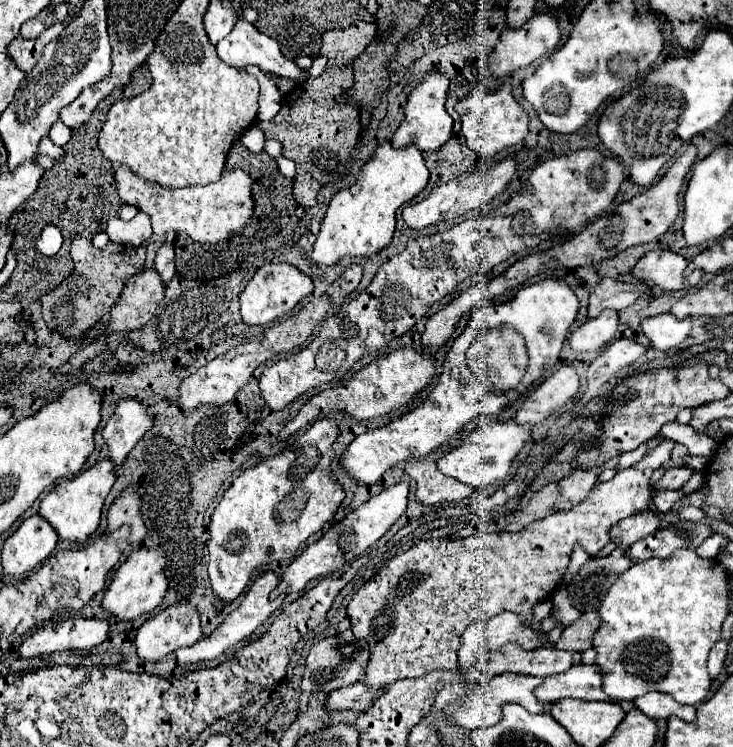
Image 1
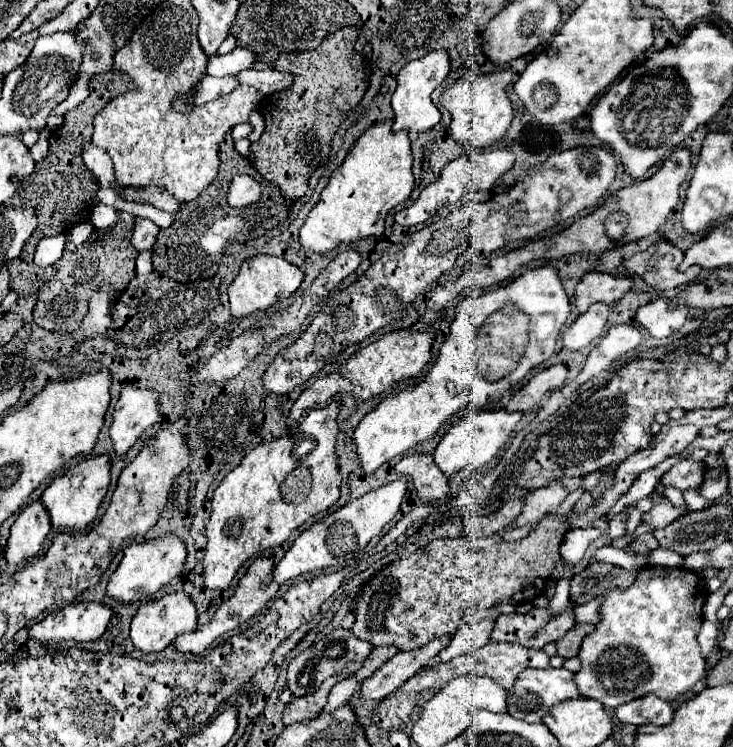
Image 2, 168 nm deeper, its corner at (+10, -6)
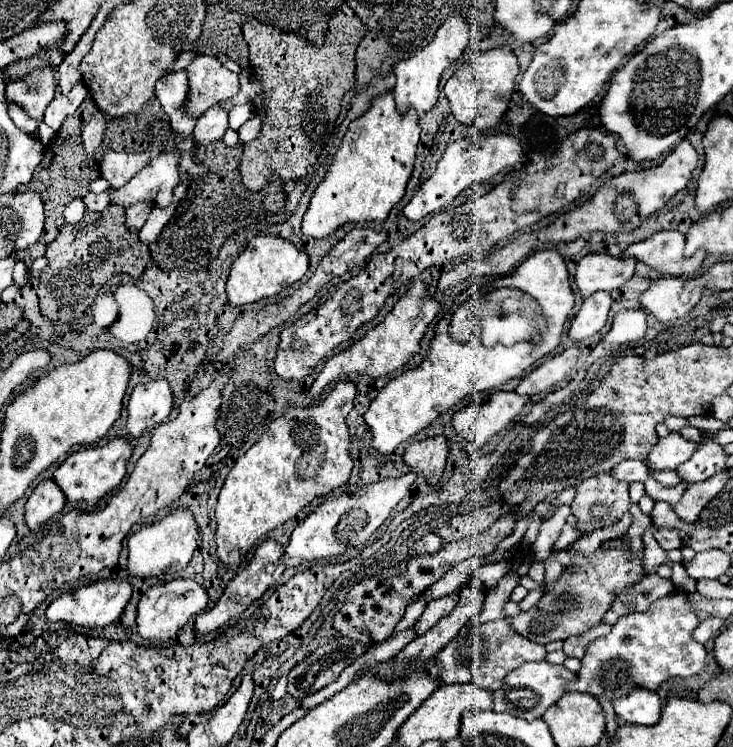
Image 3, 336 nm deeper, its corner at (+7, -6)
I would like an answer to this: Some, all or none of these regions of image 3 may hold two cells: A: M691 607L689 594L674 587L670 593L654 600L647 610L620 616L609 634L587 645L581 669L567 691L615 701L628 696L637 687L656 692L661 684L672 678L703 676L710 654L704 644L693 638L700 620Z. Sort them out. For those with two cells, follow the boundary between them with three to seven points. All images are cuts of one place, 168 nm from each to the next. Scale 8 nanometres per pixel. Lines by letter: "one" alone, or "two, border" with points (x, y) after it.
A: one

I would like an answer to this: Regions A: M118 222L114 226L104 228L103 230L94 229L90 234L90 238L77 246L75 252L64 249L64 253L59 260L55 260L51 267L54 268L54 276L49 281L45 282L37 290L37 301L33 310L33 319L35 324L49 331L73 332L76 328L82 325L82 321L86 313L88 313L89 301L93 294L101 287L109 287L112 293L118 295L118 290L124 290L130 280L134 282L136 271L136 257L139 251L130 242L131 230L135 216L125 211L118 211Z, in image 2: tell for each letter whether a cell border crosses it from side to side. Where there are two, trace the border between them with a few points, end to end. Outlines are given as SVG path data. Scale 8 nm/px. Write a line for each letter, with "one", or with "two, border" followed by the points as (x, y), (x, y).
A: one

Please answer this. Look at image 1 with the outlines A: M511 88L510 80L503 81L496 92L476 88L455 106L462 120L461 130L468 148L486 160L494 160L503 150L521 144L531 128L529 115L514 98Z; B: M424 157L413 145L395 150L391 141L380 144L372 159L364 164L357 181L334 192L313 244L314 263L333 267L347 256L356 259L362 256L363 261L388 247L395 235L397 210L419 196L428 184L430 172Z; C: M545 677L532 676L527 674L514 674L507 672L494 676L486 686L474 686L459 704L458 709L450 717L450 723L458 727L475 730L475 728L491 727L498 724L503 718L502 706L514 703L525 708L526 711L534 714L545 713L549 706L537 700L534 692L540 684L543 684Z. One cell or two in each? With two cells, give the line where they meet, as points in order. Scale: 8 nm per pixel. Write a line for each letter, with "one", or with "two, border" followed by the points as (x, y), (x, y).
A: one
B: one
C: one

